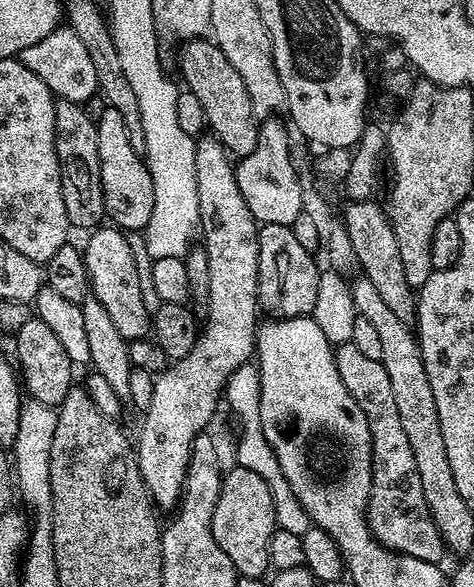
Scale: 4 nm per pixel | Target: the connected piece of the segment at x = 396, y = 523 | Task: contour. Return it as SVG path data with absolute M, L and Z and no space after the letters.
M351 342L337 347L334 359L336 372L340 372L340 380L344 380L344 388L348 388L348 392L352 392L352 400L360 404L360 412L364 412L364 420L368 420L368 432L372 432L372 488L370 498L364 503L366 522L372 536L384 548L398 554L441 563L441 558L448 554L446 544L424 500L420 472L416 472L416 460L412 460L412 448L400 424L396 399L392 397L392 383L388 380L388 372L384 372L382 360L371 360Z

